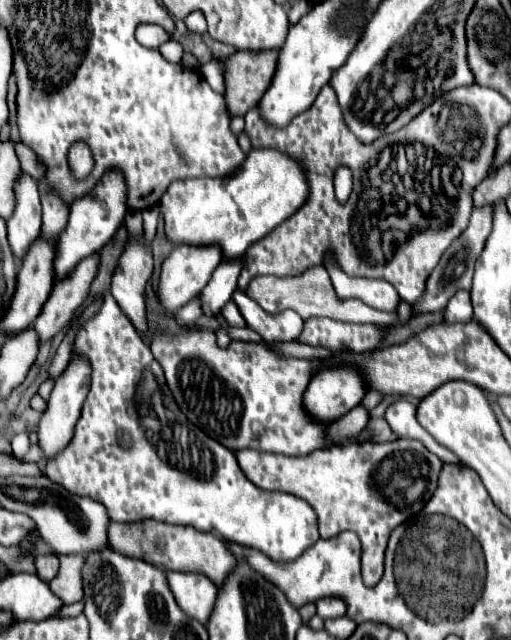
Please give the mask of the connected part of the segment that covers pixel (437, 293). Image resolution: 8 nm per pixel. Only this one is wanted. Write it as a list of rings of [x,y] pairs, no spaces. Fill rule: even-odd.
[[[493,205],[489,207],[475,207],[471,221],[467,225],[467,229],[451,243],[451,247],[443,253],[439,265],[433,269],[429,281],[427,281],[427,293],[423,295],[423,299],[419,299],[413,307],[413,317],[421,315],[421,313],[433,313],[433,311],[441,311],[447,301],[453,297],[455,291],[459,289],[467,289],[471,287],[471,279],[473,279],[473,267],[477,257],[481,255],[483,247],[485,247],[485,239],[489,237],[489,231],[493,229]]]

